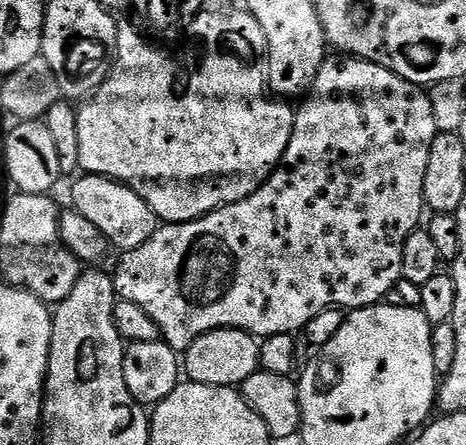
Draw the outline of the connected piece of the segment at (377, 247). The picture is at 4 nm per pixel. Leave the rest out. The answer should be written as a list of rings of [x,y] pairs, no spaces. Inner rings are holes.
[[[333,54],[323,62],[313,88],[307,94],[308,99],[302,108],[296,109],[293,118],[293,137],[281,159],[281,165],[269,175],[269,181],[255,194],[239,202],[217,208],[211,214],[201,216],[186,224],[165,224],[158,235],[142,246],[130,248],[120,253],[121,261],[117,272],[112,273],[113,284],[118,297],[127,302],[135,302],[139,310],[147,310],[161,331],[161,339],[172,346],[179,354],[184,354],[203,334],[220,328],[238,328],[252,336],[264,338],[275,334],[297,334],[316,316],[324,314],[328,308],[368,308],[371,304],[380,304],[385,296],[398,283],[402,283],[403,246],[410,234],[418,231],[421,215],[426,215],[423,178],[427,178],[427,158],[431,158],[431,142],[435,142],[438,131],[435,126],[435,110],[431,110],[431,98],[422,85],[412,84],[399,74],[369,60],[359,60],[348,54]]]

